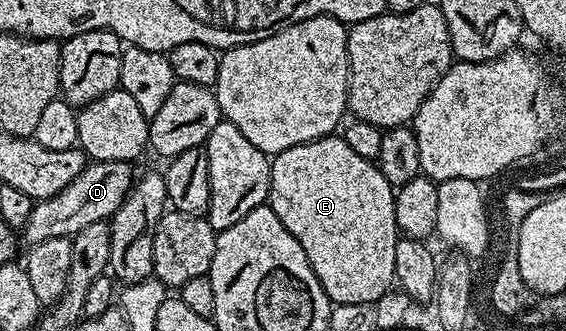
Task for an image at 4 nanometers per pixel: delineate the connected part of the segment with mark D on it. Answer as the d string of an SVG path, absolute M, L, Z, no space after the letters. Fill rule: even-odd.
M91 161L82 169L80 176L76 176L76 180L68 184L68 188L51 198L35 201L32 216L28 216L28 224L24 224L20 232L21 241L27 247L32 247L49 238L73 239L74 235L84 232L88 224L106 222L113 218L134 186L134 168L128 162Z

